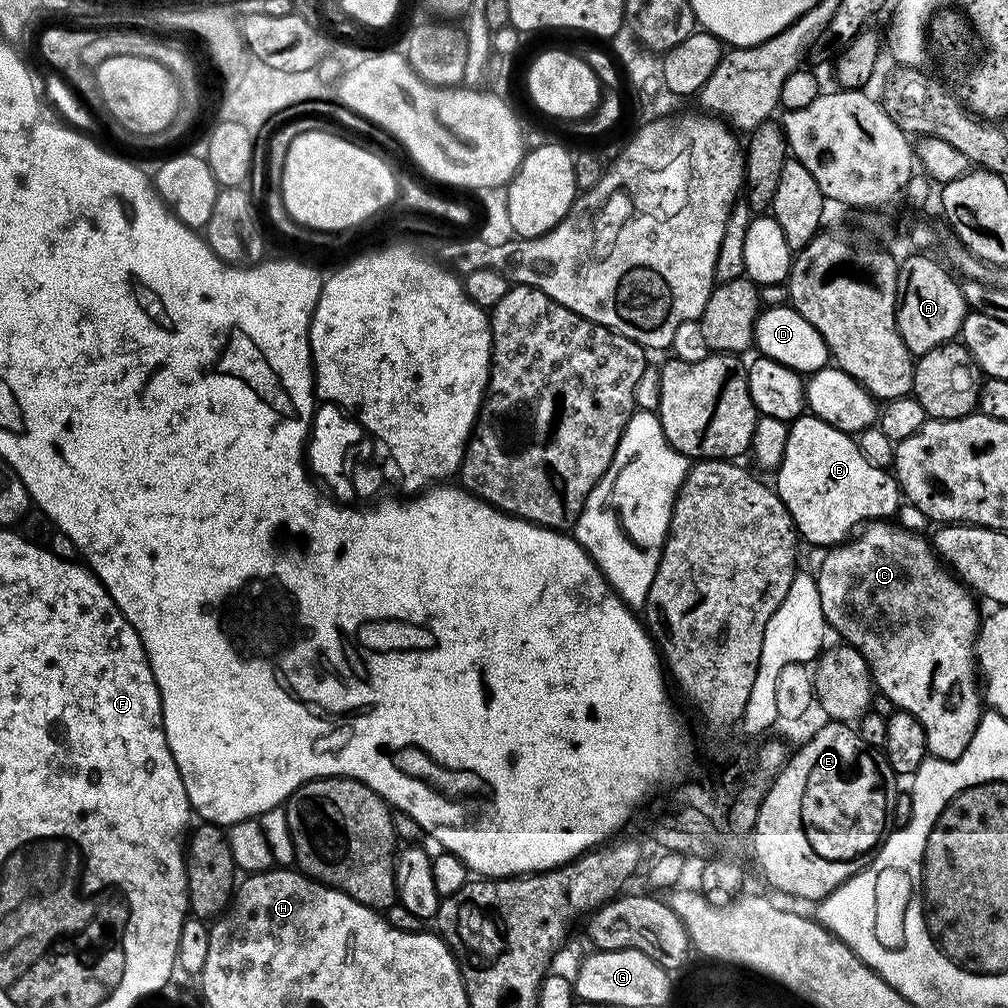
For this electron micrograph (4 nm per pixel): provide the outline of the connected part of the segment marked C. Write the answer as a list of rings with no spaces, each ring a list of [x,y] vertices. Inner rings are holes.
[[[872,522],[863,529],[857,540],[849,539],[835,546],[829,547],[820,564],[820,572],[815,573],[818,594],[821,596],[822,614],[829,629],[837,628],[840,631],[841,641],[847,642],[851,647],[864,656],[868,663],[868,671],[872,674],[872,683],[877,689],[884,691],[884,696],[899,711],[914,714],[918,722],[922,722],[922,730],[926,730],[928,751],[937,760],[957,760],[966,750],[970,738],[974,738],[974,730],[980,725],[982,715],[982,692],[978,687],[978,665],[974,655],[976,646],[976,633],[982,623],[981,613],[976,613],[976,604],[973,593],[945,565],[938,559],[936,552],[930,547],[929,541],[923,540],[916,532],[907,532],[904,528],[895,528],[892,522]]]

